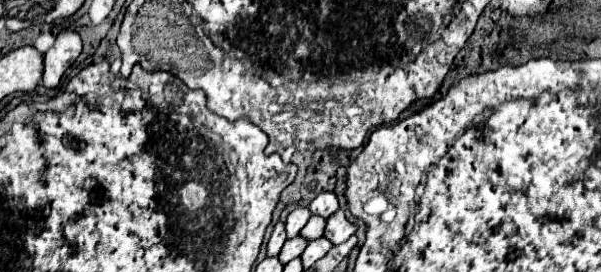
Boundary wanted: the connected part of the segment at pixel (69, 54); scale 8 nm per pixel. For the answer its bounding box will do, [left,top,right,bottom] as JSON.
[43,29,81,87]

